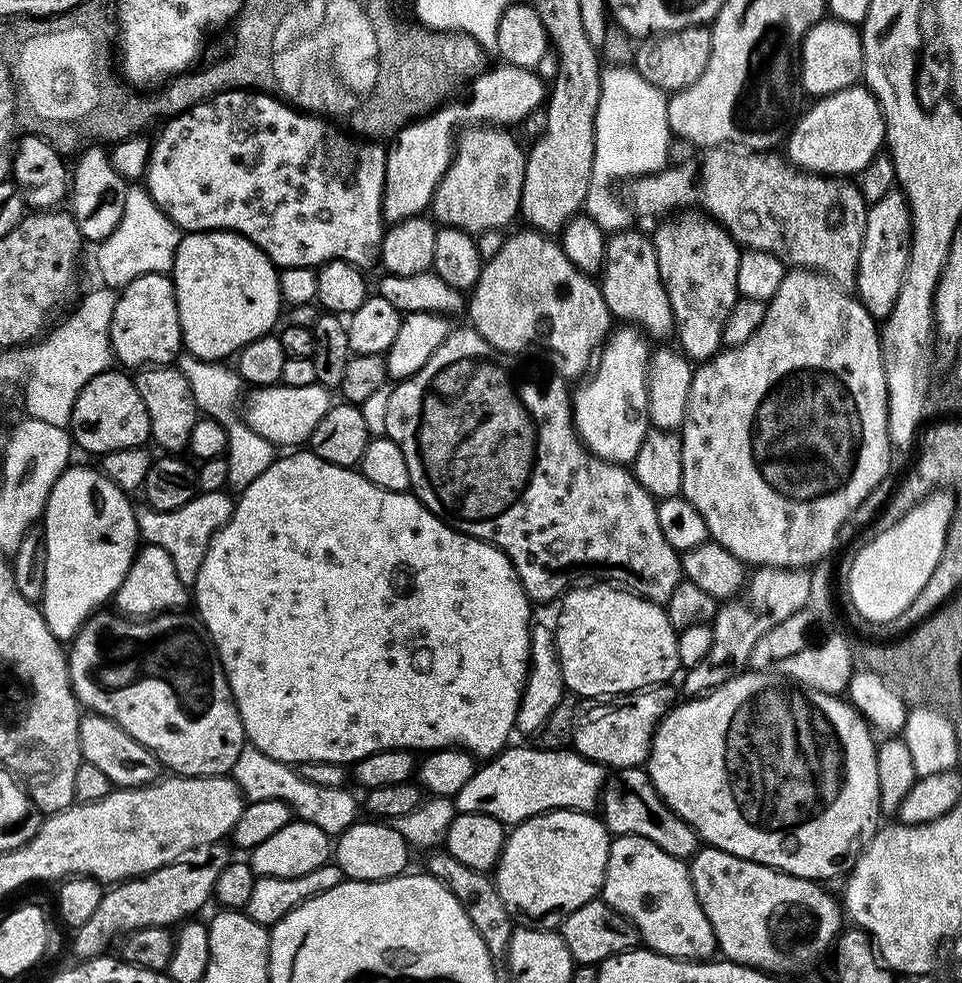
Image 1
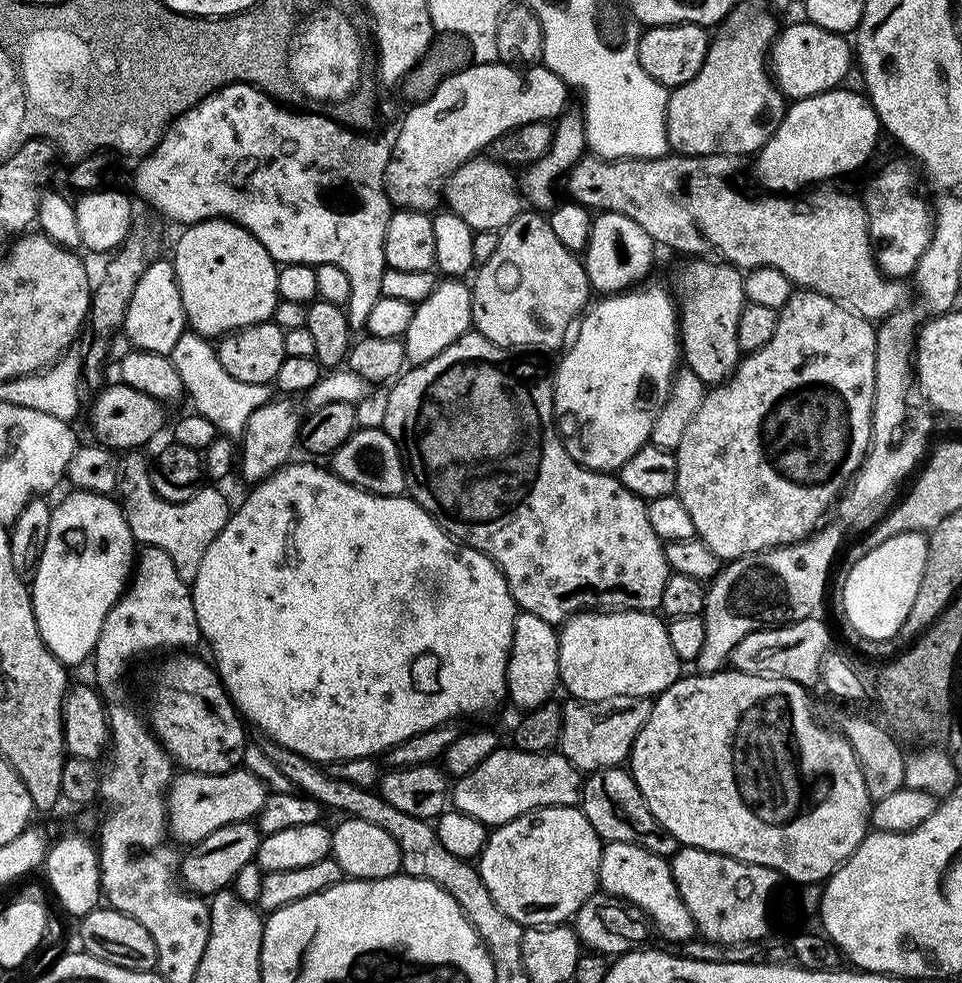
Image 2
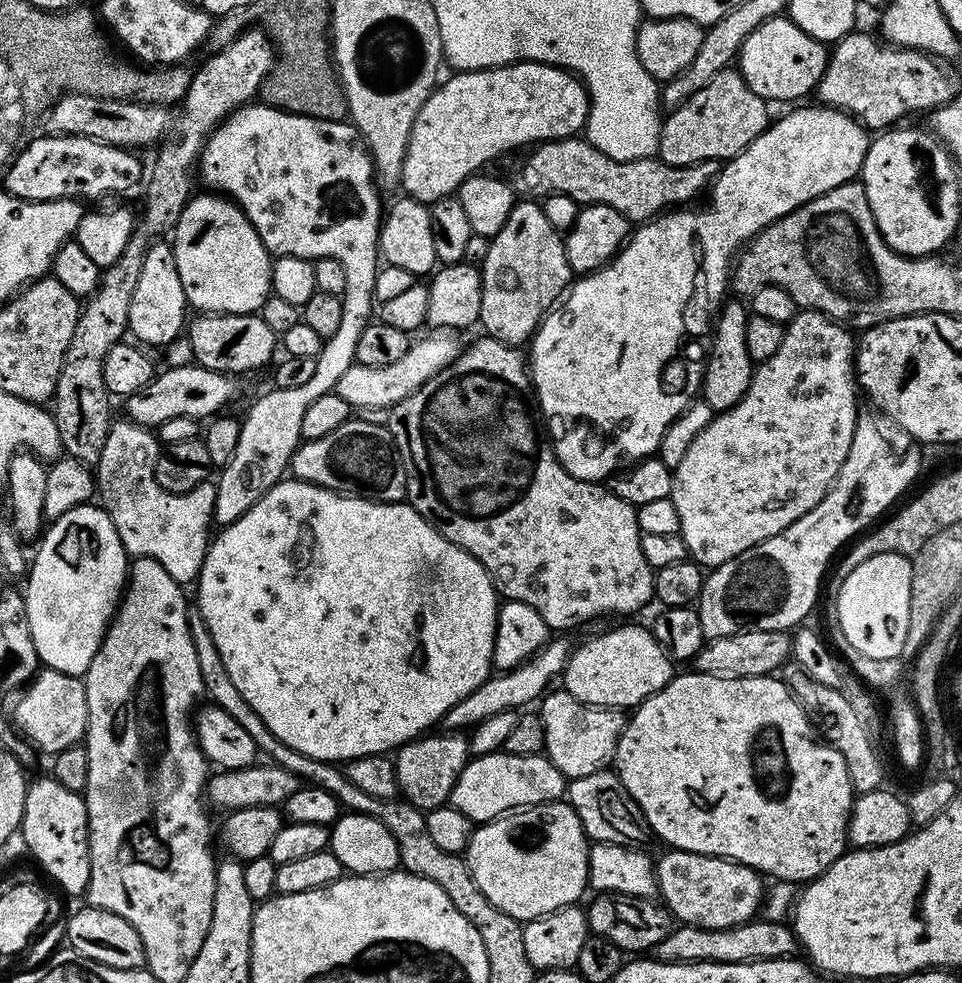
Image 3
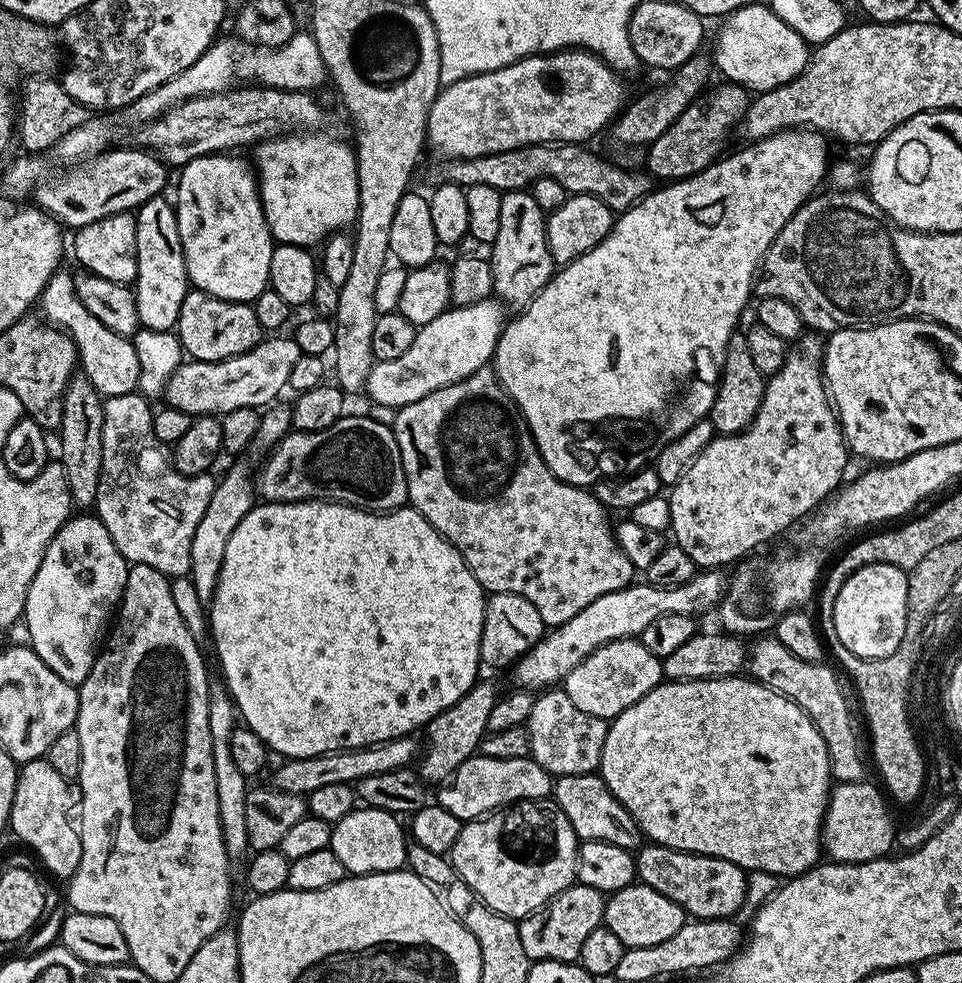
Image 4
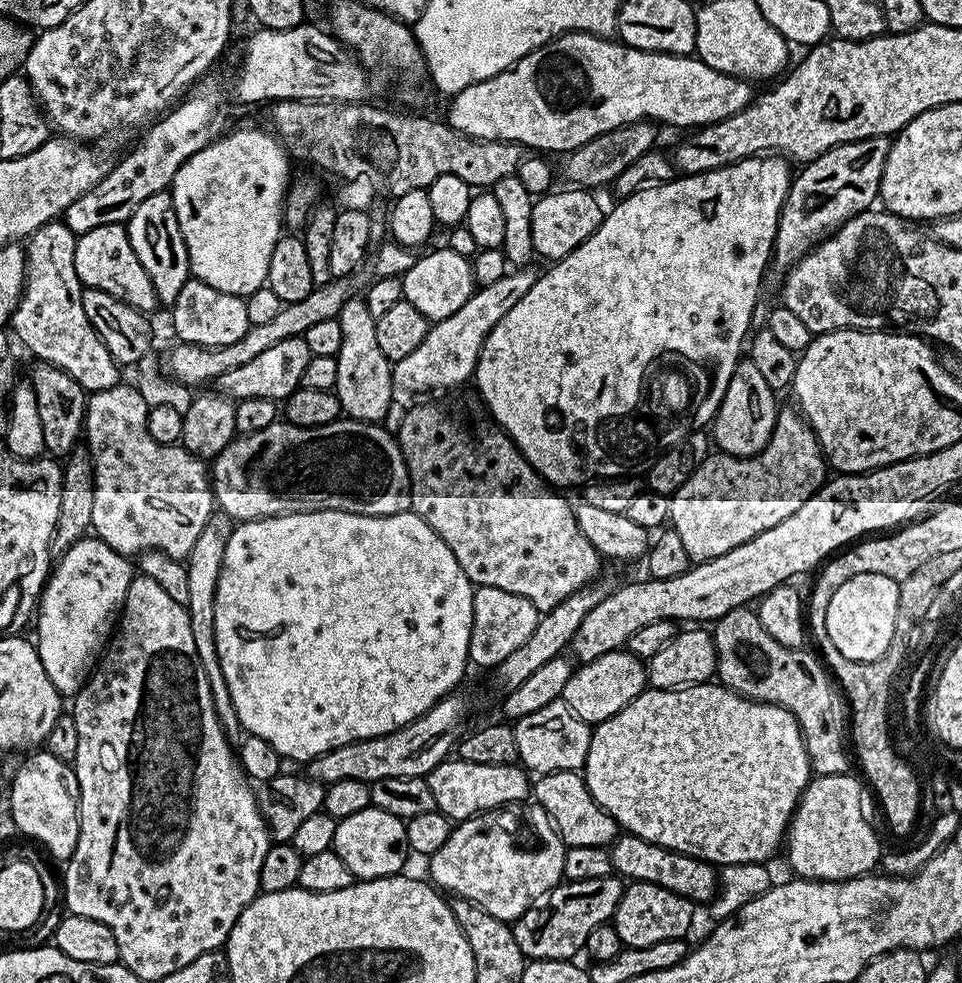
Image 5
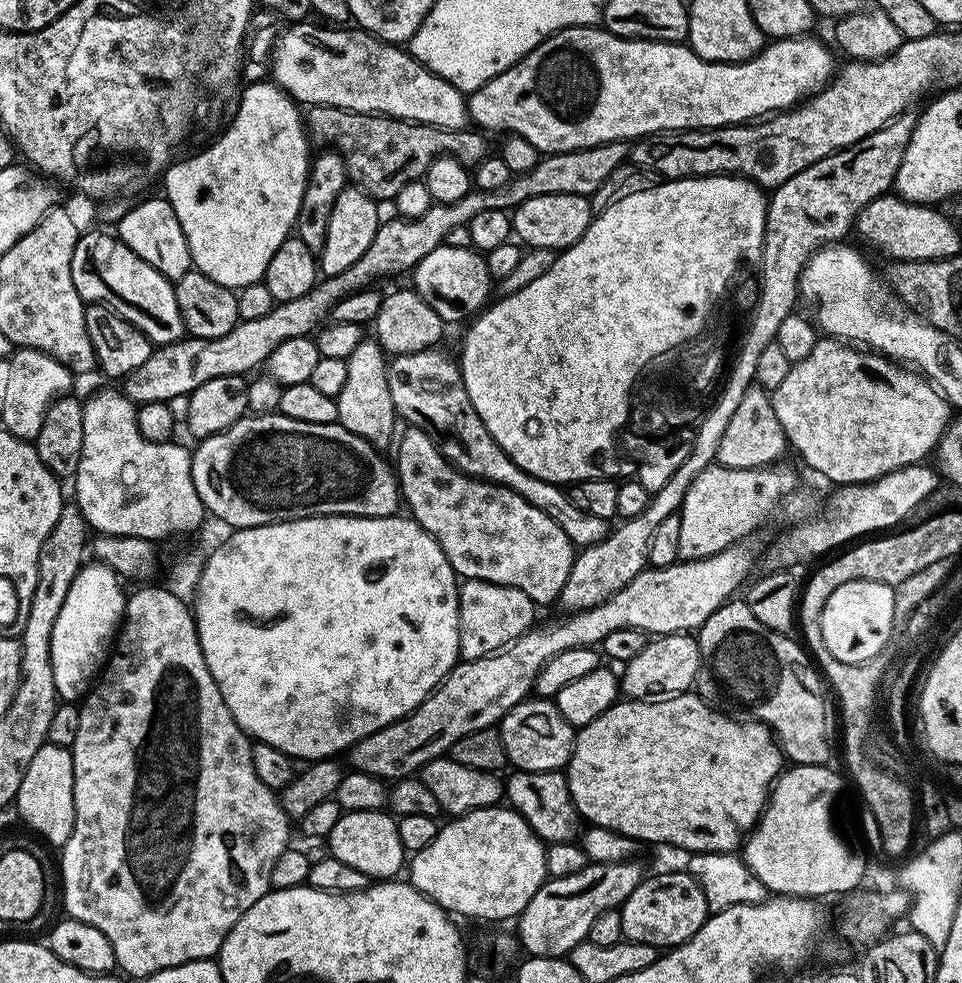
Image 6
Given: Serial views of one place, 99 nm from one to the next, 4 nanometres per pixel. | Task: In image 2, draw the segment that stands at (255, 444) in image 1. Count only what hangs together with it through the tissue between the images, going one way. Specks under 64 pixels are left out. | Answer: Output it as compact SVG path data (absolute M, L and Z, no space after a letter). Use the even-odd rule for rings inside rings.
M194 331L183 332L168 355L175 370L181 375L184 391L193 402L193 411L213 422L221 435L235 440L241 439L246 423L249 422L254 410L268 403L272 398L271 385L244 383L227 374L216 356L215 347L211 341Z

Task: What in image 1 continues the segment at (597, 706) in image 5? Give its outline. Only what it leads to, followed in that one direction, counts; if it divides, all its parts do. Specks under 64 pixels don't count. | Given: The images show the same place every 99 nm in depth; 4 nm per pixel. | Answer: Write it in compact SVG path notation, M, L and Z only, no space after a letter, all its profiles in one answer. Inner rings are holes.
M588 582L569 588L560 606L560 617L554 623L554 639L564 687L569 693L580 698L620 696L624 692L649 688L652 684L667 684L675 672L681 671L676 641L678 633L674 626L670 626L667 611L653 600L643 600L635 592L611 582Z

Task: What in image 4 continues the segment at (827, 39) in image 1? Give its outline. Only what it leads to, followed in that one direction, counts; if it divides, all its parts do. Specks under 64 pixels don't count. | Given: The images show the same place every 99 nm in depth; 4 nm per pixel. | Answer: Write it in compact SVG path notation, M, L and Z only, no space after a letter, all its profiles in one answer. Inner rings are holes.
M749 2L738 10L729 12L723 17L720 33L716 36L716 60L714 56L714 68L724 75L725 81L738 84L741 88L747 88L749 93L759 94L769 92L802 74L802 70L808 65L810 45L803 40L797 32L790 30L778 14L774 14L767 3L756 4Z

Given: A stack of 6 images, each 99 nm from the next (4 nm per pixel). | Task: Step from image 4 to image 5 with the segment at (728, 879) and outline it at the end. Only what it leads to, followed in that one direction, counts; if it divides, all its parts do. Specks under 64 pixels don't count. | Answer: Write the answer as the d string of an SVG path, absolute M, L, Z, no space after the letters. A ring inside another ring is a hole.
M631 834L617 835L611 845L610 855L613 869L629 881L650 882L654 886L674 890L674 894L685 896L687 900L693 901L697 905L707 905L717 896L717 869L709 864L707 860L699 860L697 856L675 852L669 848L658 846L649 840L643 840L641 836Z

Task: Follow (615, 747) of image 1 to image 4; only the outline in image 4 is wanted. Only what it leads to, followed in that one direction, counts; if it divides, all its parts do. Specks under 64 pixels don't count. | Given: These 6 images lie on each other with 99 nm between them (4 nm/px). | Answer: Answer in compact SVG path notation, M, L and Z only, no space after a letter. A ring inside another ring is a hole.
M544 690L535 697L526 727L530 738L532 759L553 777L587 776L595 773L602 758L609 721L578 710L562 690Z

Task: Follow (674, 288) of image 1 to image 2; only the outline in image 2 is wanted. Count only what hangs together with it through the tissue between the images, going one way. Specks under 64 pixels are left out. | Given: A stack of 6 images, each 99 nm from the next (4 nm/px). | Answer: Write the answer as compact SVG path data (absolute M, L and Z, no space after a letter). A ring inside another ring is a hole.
M692 258L676 276L674 300L678 305L678 335L683 363L706 386L724 383L742 359L738 346L738 318L742 318L744 272L715 258Z

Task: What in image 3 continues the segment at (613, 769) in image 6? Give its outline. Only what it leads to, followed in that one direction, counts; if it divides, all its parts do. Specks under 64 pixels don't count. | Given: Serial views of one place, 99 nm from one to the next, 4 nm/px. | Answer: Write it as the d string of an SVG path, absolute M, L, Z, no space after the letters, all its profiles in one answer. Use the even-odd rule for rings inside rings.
M680 674L673 675L666 687L636 705L634 711L627 717L624 733L620 735L620 741L616 747L614 771L620 777L622 786L626 786L630 798L634 798L642 814L646 814L649 829L655 835L657 832L668 843L669 849L697 852L707 856L725 856L727 860L737 860L747 868L755 868L765 877L772 876L771 878L777 881L807 882L821 876L838 857L844 855L850 844L848 820L852 817L854 793L842 754L838 754L838 750L823 739L816 740L817 733L808 715L805 714L800 701L793 696L791 688L784 683L783 679L775 675L750 678L714 676L695 679L683 680Z

